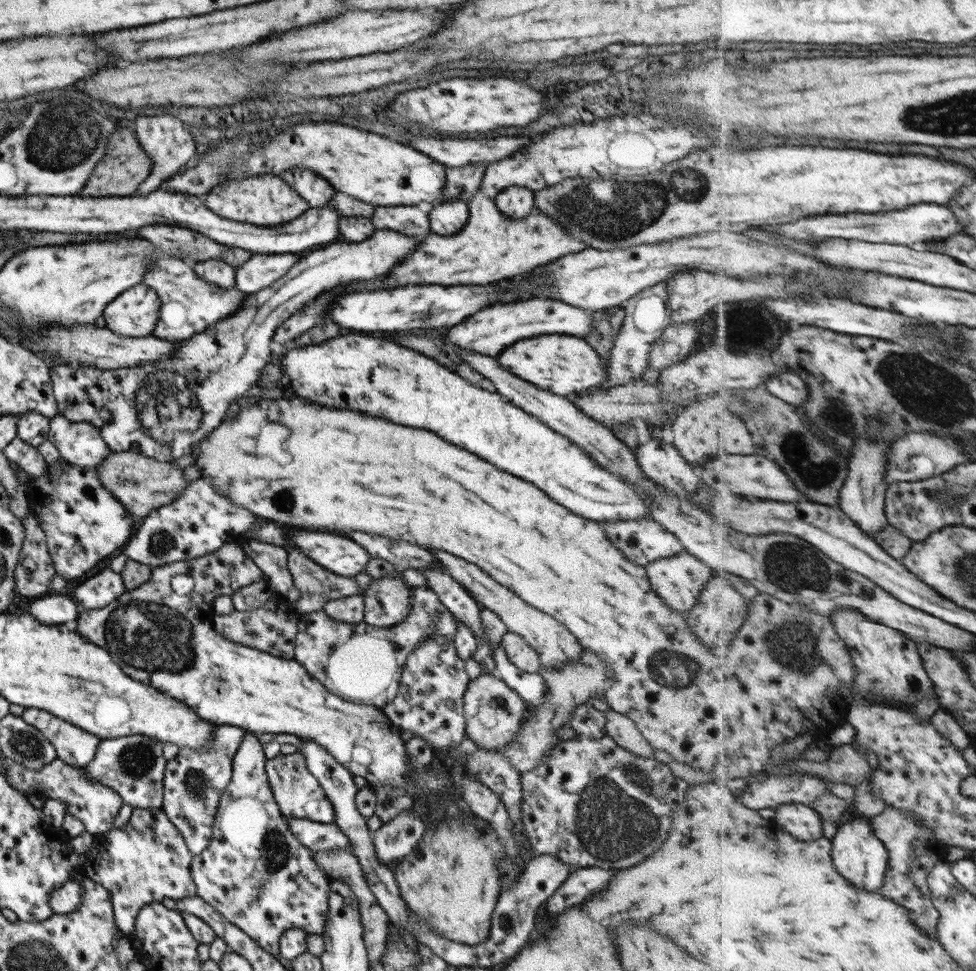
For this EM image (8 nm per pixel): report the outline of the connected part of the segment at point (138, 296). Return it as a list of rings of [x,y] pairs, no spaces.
[[[141,282],[118,294],[102,310],[104,327],[129,338],[152,334],[161,302],[152,288]]]

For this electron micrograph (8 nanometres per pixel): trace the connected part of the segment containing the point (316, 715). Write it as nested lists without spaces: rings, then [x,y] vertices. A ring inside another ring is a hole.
[[[242,541],[223,542],[213,553],[152,568],[150,577],[143,584],[124,592],[103,608],[87,610],[79,607],[77,620],[71,625],[71,630],[75,630],[91,644],[108,651],[108,655],[113,658],[113,662],[117,662],[125,676],[153,686],[155,690],[183,702],[201,720],[216,725],[241,727],[247,733],[294,734],[297,738],[308,738],[322,746],[335,762],[351,774],[364,778],[367,786],[371,788],[381,785],[407,792],[413,789],[416,792],[411,796],[413,807],[418,807],[423,815],[429,815],[429,804],[439,804],[444,819],[455,815],[460,821],[467,817],[477,817],[464,804],[460,804],[459,800],[456,806],[453,804],[453,796],[457,796],[457,790],[447,788],[443,773],[432,775],[430,767],[427,766],[422,776],[412,774],[404,749],[405,742],[399,738],[394,728],[390,728],[391,722],[381,707],[347,702],[328,692],[328,689],[294,659],[285,660],[271,656],[265,651],[231,642],[213,631],[212,619],[215,615],[212,600],[221,595],[230,597],[243,586],[257,582],[262,577],[257,565],[243,553]]]

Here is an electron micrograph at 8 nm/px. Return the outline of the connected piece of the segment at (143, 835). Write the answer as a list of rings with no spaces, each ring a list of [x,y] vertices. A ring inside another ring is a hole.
[[[132,808],[125,825],[93,835],[80,869],[109,892],[115,926],[123,936],[129,936],[140,908],[162,898],[178,901],[196,895],[190,875],[193,857],[179,831],[160,808]]]

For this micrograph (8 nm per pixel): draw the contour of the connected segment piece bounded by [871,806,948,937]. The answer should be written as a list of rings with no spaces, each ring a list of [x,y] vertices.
[[[887,806],[879,815],[873,818],[872,827],[876,835],[885,843],[890,852],[888,874],[881,893],[893,902],[909,909],[913,924],[921,930],[927,930],[929,936],[938,936],[940,910],[933,902],[933,893],[927,885],[929,873],[939,860],[947,857],[948,847],[936,838],[935,833],[926,828],[916,814],[904,812],[900,808]]]

